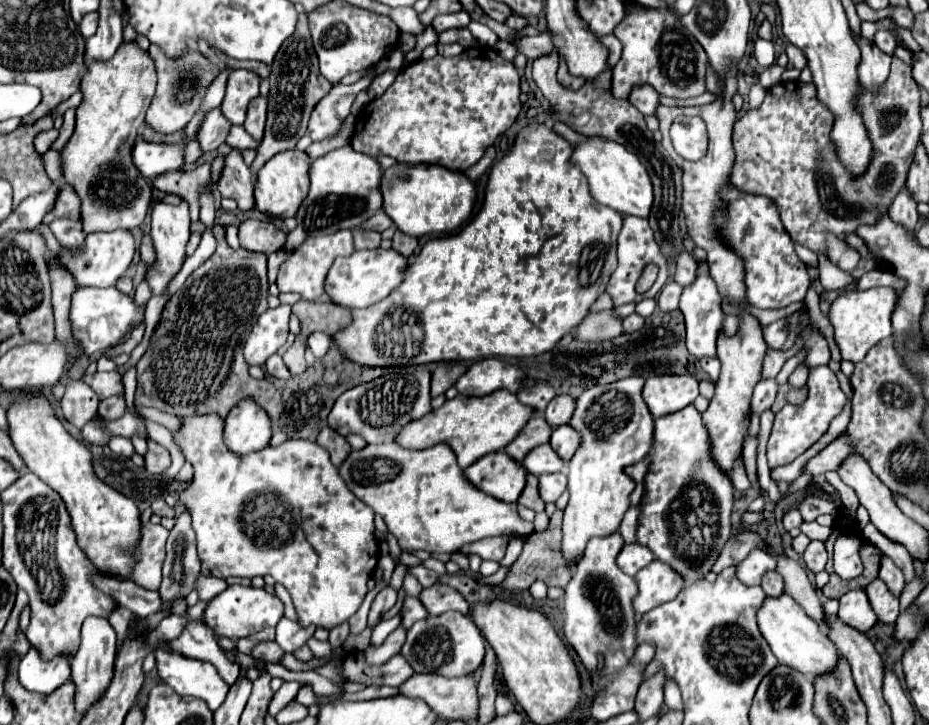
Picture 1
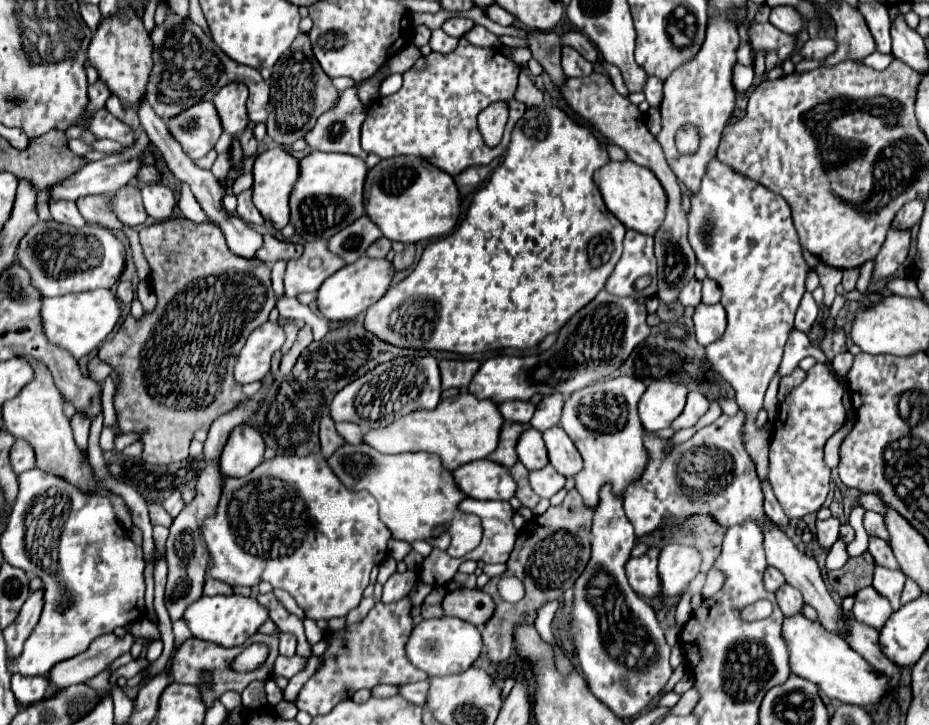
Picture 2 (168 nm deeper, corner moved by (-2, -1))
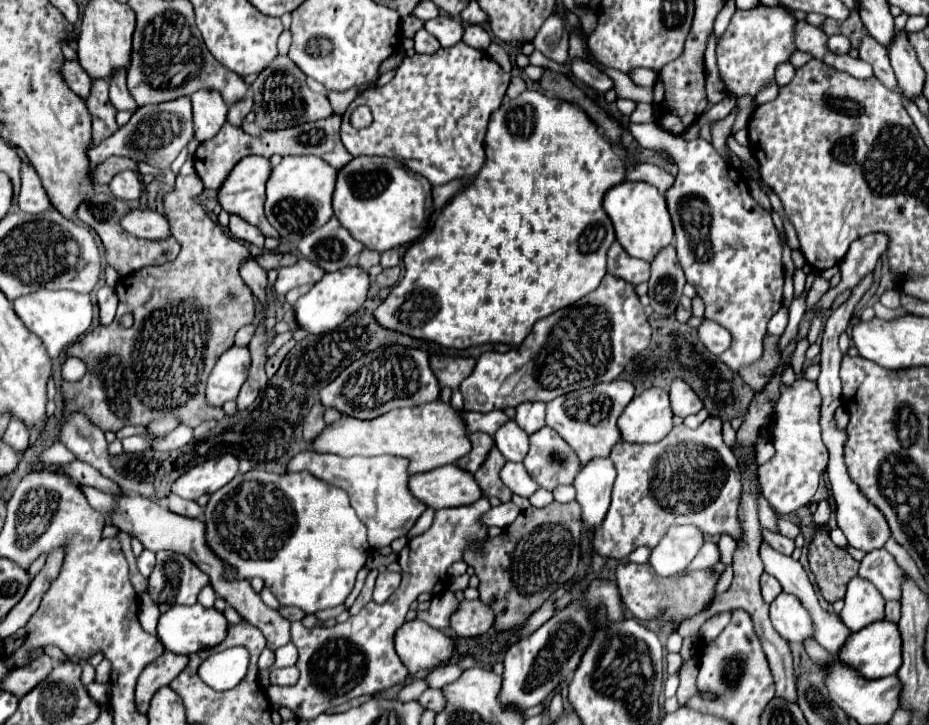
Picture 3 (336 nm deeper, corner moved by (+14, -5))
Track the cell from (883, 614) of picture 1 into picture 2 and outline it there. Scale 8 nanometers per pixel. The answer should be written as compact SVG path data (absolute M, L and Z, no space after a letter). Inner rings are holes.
M882 566L874 568L874 584L872 586L876 588L876 592L880 592L882 596L886 596L890 600L894 610L898 610L898 598L902 594L904 582L906 582L906 576L900 568L896 568L896 570L882 568Z

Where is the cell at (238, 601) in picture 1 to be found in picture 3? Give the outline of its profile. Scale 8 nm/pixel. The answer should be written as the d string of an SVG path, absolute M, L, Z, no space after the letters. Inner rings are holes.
M196 602L194 606L176 606L162 614L158 620L158 638L164 648L174 654L194 654L220 644L220 640L224 640L224 636L228 634L228 624L230 622L226 620L224 612L216 608L204 608Z

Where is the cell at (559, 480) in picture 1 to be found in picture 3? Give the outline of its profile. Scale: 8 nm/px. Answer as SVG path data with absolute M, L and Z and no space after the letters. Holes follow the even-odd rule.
M506 462L506 466L500 472L502 482L518 496L530 498L540 486L528 476L524 464L516 464L516 462Z

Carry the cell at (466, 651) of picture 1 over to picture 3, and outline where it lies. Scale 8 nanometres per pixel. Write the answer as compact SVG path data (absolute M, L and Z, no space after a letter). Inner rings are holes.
M422 620L404 622L396 632L396 652L410 674L446 664L454 654L454 640Z

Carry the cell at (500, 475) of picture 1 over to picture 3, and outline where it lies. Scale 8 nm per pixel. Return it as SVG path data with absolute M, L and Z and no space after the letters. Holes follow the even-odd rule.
M456 464L414 474L410 480L410 490L420 502L434 510L468 506L482 498L482 488L476 484L476 478L470 472L460 472Z

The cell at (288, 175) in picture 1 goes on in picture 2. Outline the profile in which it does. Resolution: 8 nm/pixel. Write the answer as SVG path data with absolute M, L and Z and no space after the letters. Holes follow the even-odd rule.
M270 148L264 150L256 162L254 162L254 186L252 186L252 200L256 204L256 208L260 210L260 214L272 222L272 226L276 230L284 228L290 220L290 212L288 212L288 196L292 190L292 184L296 182L296 176L300 172L300 164L294 156L286 154L280 148Z

